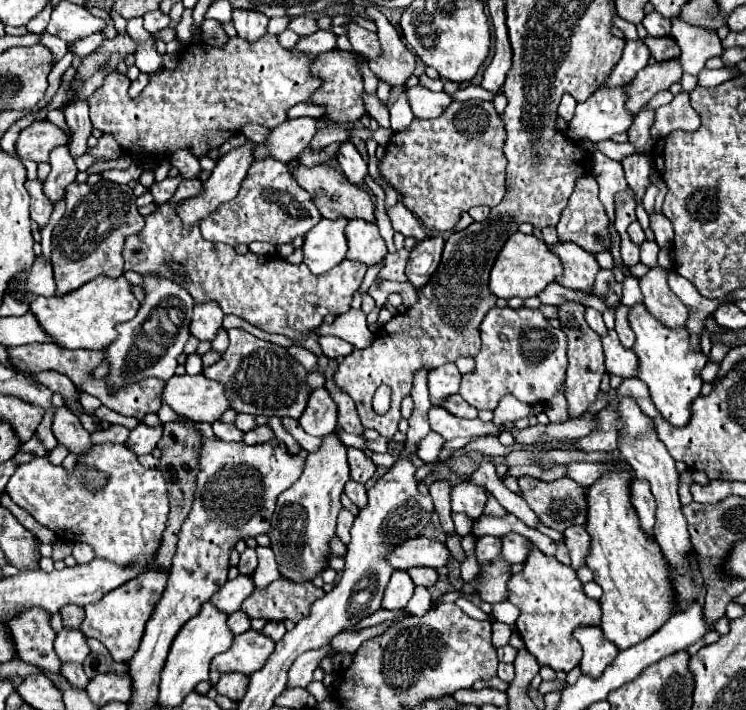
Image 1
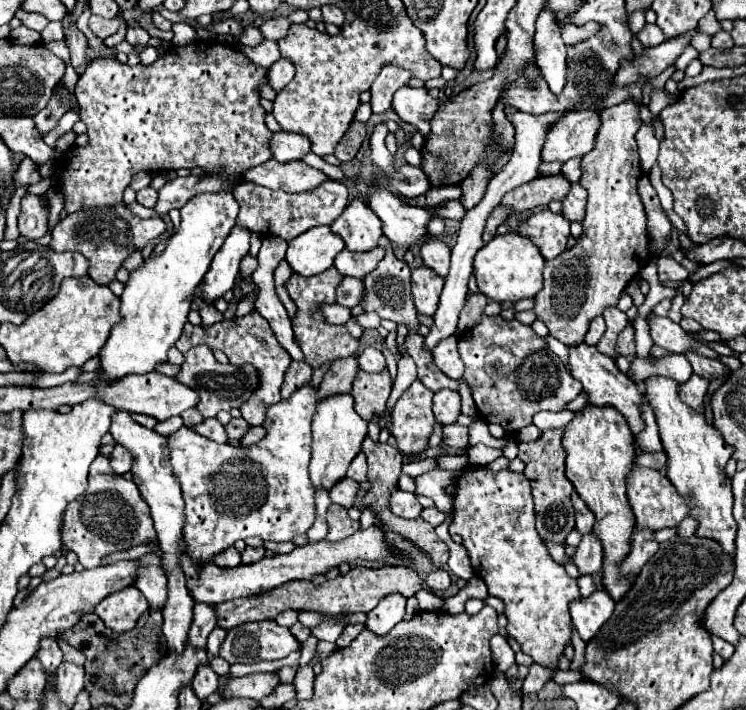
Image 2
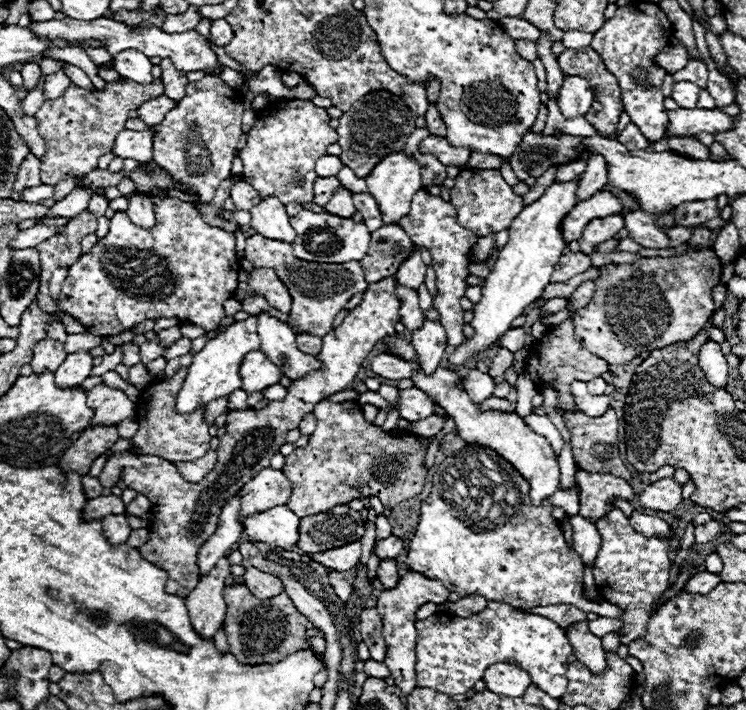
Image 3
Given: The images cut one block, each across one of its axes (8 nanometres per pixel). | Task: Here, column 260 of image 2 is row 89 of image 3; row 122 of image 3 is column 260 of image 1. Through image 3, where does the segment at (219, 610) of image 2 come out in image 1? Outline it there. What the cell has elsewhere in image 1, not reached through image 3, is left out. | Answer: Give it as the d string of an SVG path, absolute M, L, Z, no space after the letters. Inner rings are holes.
M274 580L264 590L254 590L242 604L242 610L250 618L264 620L292 620L300 622L308 616L312 602L322 598L324 590L316 588L312 582L294 584L288 580Z

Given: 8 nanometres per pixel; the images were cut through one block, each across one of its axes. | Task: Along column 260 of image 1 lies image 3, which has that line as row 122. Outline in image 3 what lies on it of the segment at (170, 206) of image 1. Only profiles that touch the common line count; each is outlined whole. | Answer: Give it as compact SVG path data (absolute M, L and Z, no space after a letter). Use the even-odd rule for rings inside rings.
M306 100L272 102L258 114L256 124L248 132L248 144L240 150L244 182L248 182L260 198L278 196L282 204L312 202L314 182L318 178L314 164L326 154L326 148L338 140L336 130L330 128L330 120L326 108L318 108Z

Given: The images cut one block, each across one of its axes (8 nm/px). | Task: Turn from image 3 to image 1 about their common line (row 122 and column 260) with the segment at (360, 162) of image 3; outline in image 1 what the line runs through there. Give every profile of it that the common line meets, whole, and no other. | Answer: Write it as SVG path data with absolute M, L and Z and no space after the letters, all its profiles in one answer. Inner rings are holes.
M230 328L228 332L232 332L228 350L216 364L206 368L202 374L226 386L226 396L232 400L232 408L236 412L280 418L290 416L298 420L312 392L312 388L308 388L306 384L308 376L306 368L296 358L292 358L282 346L264 342L242 328ZM240 370L242 370L242 392L240 392Z

